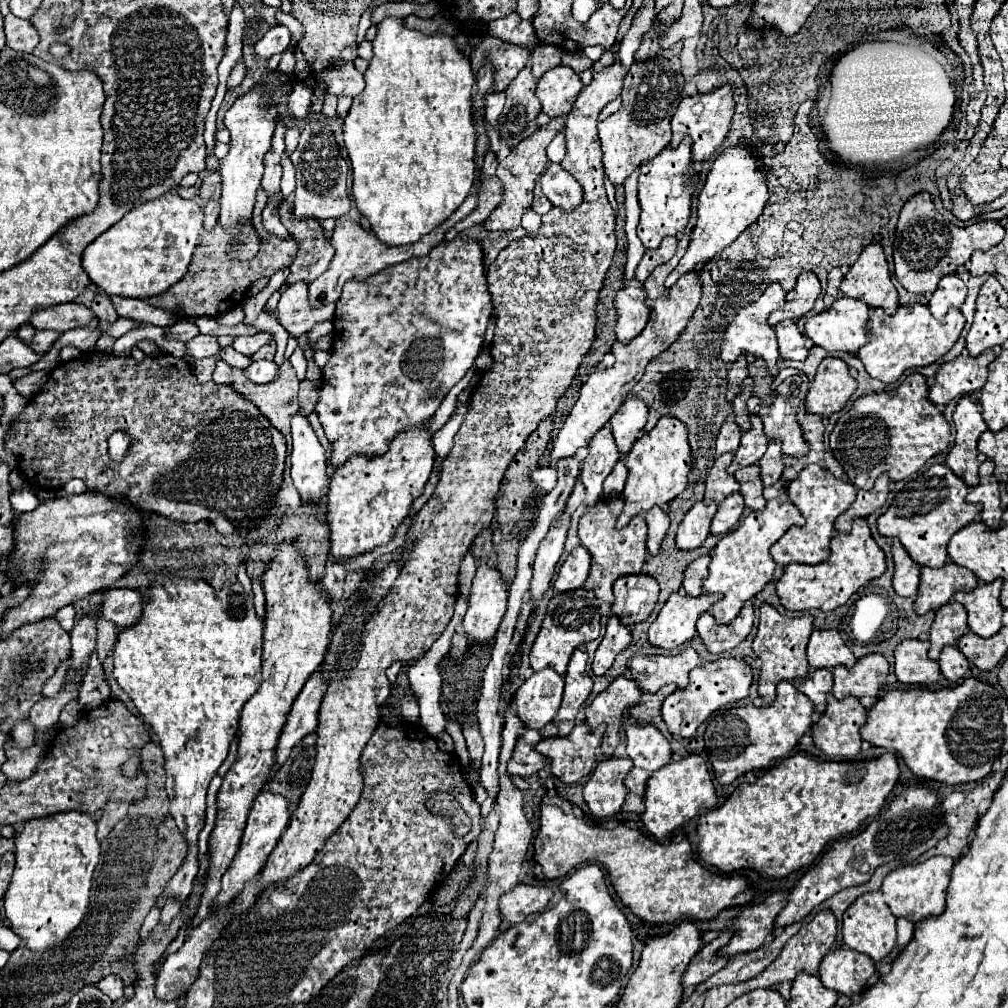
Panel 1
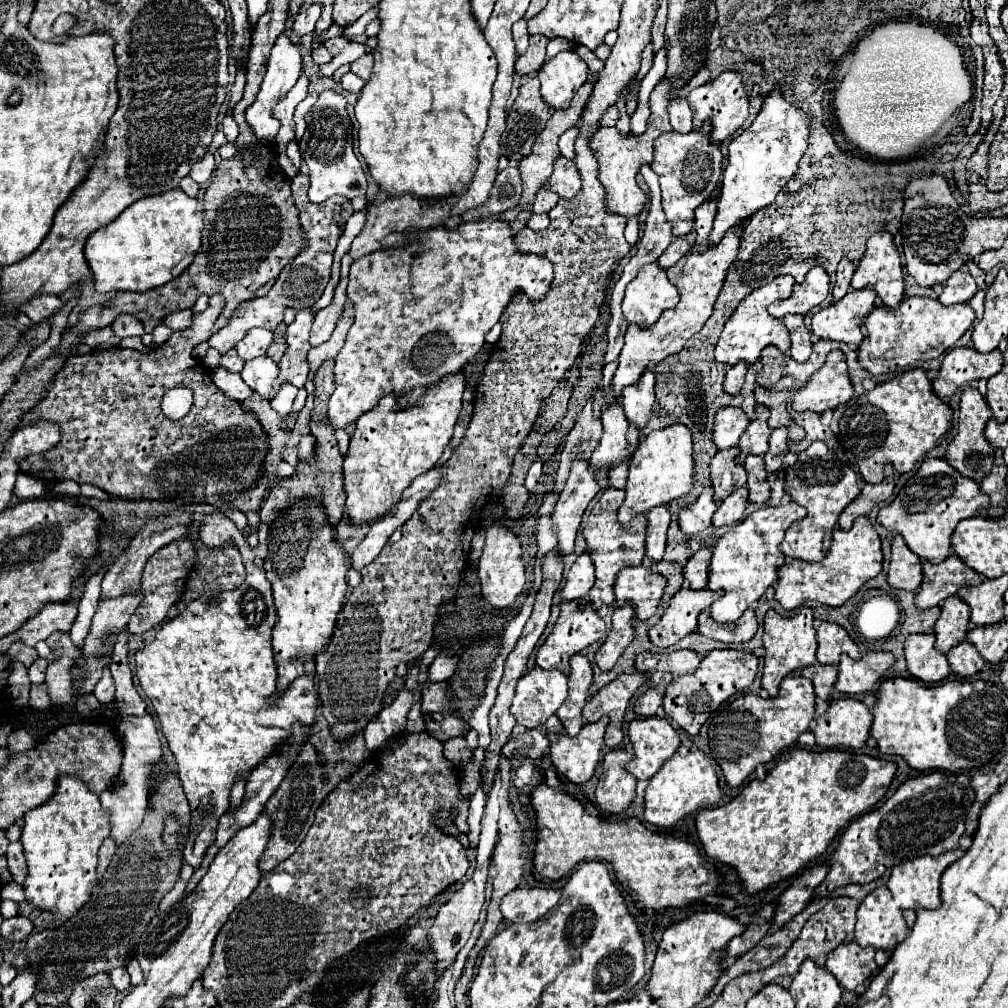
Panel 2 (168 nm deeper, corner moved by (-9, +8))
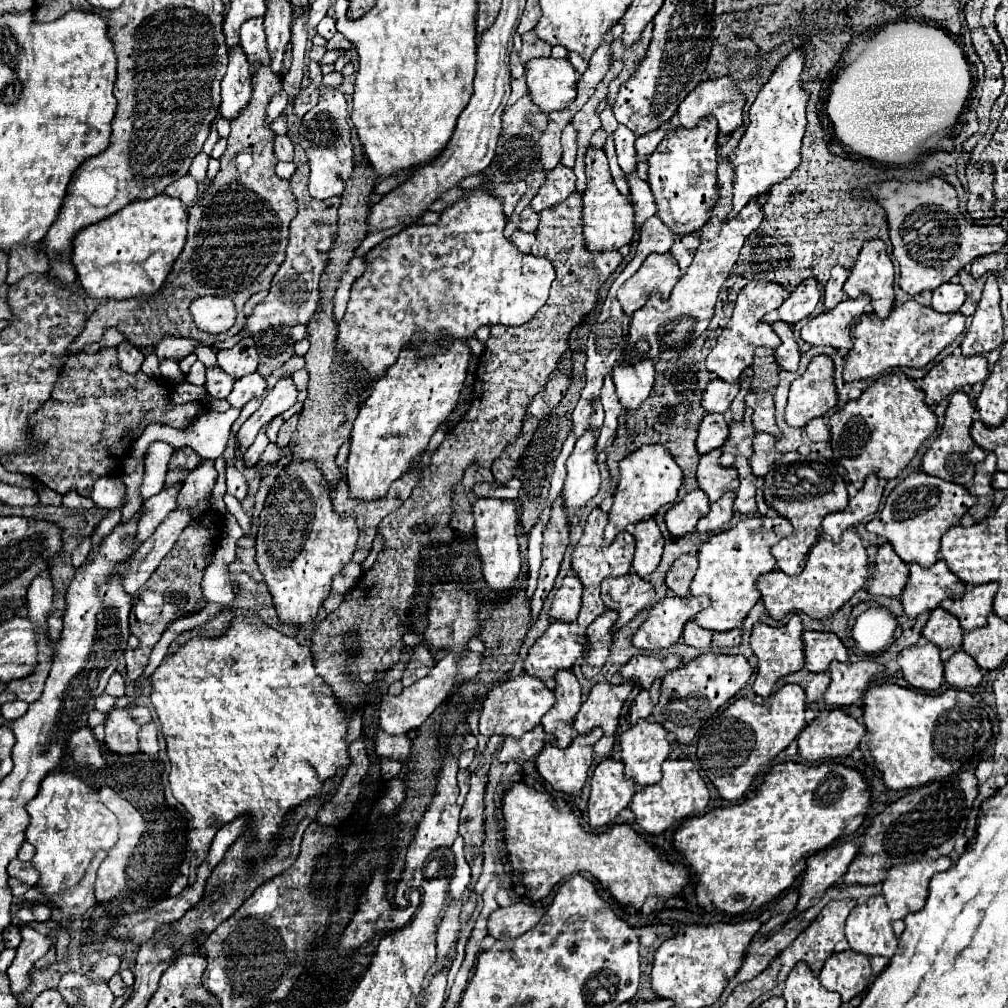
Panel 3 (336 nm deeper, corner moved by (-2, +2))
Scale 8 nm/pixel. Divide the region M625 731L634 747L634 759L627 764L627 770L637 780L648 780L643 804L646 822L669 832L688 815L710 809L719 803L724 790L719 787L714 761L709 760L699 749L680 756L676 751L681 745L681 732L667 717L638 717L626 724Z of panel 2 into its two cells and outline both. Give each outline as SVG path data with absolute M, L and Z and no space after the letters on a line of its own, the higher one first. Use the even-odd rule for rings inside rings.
M654 715L651 717L638 717L626 724L625 731L628 733L629 742L634 747L634 759L627 764L627 770L637 780L651 780L652 776L660 770L666 760L678 750L681 745L680 730L675 728L673 723L666 718L659 718Z
M702 750L688 752L686 756L673 754L648 781L643 804L646 822L669 832L688 815L715 807L724 793L716 774L714 761L709 760Z

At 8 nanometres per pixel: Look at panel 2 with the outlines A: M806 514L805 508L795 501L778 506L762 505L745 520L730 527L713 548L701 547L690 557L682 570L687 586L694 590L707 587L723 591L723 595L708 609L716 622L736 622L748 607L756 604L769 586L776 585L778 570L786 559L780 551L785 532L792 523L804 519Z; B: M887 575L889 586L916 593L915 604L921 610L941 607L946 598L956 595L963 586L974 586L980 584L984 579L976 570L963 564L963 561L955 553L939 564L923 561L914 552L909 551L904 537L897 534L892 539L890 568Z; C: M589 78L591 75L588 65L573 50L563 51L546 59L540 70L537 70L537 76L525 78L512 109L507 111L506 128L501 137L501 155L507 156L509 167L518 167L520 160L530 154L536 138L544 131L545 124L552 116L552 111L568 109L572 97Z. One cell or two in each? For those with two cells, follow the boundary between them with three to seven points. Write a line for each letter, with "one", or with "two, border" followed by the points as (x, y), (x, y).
A: two, border (712, 548), (710, 550), (711, 560), (706, 579), (707, 586)
B: two, border (923, 561), (921, 564), (922, 579), (916, 593)
C: two, border (537, 75), (541, 97), (553, 109)

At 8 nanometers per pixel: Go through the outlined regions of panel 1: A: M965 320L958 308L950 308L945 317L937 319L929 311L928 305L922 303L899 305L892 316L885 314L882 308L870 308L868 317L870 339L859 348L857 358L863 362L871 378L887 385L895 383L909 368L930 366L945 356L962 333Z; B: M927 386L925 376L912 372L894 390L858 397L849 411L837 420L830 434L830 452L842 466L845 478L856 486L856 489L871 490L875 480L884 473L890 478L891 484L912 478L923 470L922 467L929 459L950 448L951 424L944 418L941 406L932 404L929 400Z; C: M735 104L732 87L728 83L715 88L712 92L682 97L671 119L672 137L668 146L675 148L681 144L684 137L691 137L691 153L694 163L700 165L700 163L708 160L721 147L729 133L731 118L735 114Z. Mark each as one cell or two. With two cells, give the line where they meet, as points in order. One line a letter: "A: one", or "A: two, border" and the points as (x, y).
A: one
B: one
C: one

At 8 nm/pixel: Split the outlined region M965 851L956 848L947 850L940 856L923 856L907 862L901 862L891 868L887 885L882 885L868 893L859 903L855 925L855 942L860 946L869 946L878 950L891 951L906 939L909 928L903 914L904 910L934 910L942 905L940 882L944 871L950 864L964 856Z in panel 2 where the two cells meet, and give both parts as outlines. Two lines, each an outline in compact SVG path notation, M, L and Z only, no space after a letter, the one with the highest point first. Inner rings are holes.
M956 848L954 850L947 850L936 858L923 856L914 860L908 860L907 862L901 862L901 864L891 868L887 888L889 888L895 904L897 904L902 911L907 909L913 911L921 909L934 910L940 907L940 905L942 905L940 892L942 874L948 869L950 864L962 858L964 854L964 850Z
M882 885L873 892L868 893L864 900L859 903L857 921L855 925L855 942L860 946L869 946L878 950L891 951L906 939L909 928L901 908L895 904L892 894L887 885Z

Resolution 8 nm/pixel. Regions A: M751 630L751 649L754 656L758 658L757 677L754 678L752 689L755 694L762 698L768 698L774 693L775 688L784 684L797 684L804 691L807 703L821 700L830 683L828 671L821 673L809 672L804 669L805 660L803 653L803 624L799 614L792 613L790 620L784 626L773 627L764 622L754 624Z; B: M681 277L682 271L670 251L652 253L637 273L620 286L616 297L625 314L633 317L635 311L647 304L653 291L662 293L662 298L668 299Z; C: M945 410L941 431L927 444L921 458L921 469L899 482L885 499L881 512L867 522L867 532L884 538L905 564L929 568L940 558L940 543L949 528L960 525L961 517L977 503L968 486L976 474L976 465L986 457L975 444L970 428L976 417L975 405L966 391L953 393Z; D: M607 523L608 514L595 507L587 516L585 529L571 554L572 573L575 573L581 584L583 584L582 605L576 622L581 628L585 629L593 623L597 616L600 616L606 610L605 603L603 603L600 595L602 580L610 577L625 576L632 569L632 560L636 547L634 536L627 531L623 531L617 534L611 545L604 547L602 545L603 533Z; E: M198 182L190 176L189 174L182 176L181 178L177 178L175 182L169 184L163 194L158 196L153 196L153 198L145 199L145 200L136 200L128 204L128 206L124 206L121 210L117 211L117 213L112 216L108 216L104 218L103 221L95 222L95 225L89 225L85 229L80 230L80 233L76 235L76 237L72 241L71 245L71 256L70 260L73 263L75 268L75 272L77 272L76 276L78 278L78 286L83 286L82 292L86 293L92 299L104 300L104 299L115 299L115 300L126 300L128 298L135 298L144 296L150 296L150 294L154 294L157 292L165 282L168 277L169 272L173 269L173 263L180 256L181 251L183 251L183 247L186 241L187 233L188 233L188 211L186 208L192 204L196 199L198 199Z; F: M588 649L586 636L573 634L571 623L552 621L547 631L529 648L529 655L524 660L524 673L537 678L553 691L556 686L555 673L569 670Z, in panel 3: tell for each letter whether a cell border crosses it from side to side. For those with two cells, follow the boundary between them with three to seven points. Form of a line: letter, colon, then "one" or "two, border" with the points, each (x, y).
A: two, border (803, 669), (792, 671), (783, 676), (775, 684), (777, 686)
B: one
C: two, border (920, 470), (929, 475), (936, 475), (947, 481), (953, 481), (967, 487)
D: one
E: two, border (164, 193), (176, 197), (186, 207)
F: one

